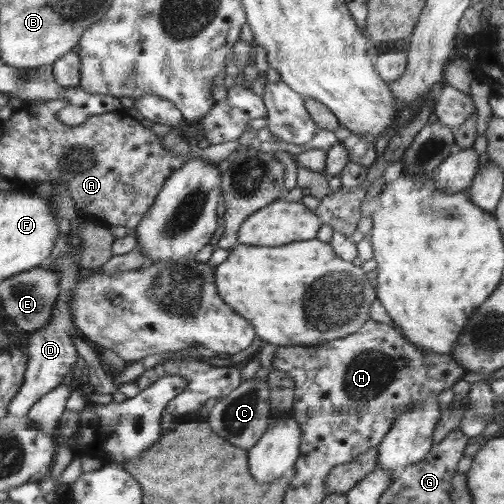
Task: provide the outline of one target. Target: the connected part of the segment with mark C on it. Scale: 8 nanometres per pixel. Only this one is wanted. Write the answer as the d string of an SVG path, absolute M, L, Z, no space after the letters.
M258 378L245 380L228 396L218 399L209 412L207 420L226 442L234 442L234 446L242 450L250 450L263 436L269 427L270 419L270 385Z

